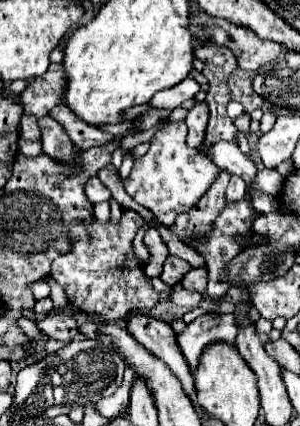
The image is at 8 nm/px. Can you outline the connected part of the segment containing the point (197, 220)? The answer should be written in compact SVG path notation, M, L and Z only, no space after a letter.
M220 170L218 178L214 180L214 184L210 186L210 190L194 204L192 210L188 210L186 214L180 214L172 226L172 230L176 232L176 236L188 244L190 242L190 234L196 232L208 232L214 218L222 212L224 204L226 204L226 186L228 186L230 174L226 174L226 170Z

